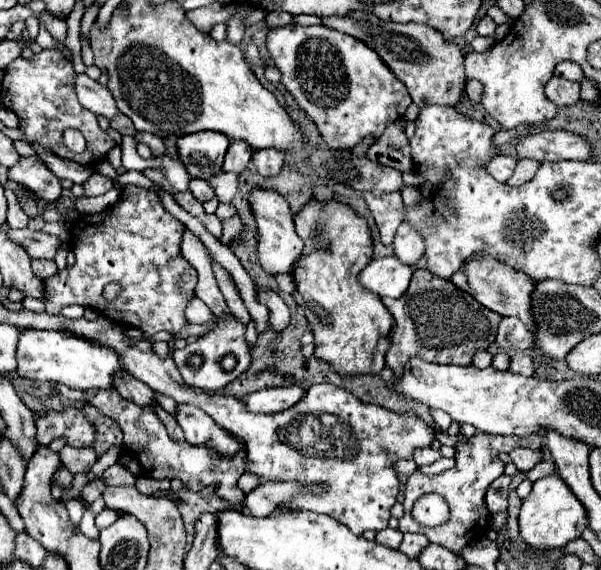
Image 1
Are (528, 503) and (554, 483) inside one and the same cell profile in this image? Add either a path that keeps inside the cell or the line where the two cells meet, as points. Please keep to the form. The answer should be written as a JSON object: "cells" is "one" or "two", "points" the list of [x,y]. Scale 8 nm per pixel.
{"cells":"one","points":[[550,495]]}

